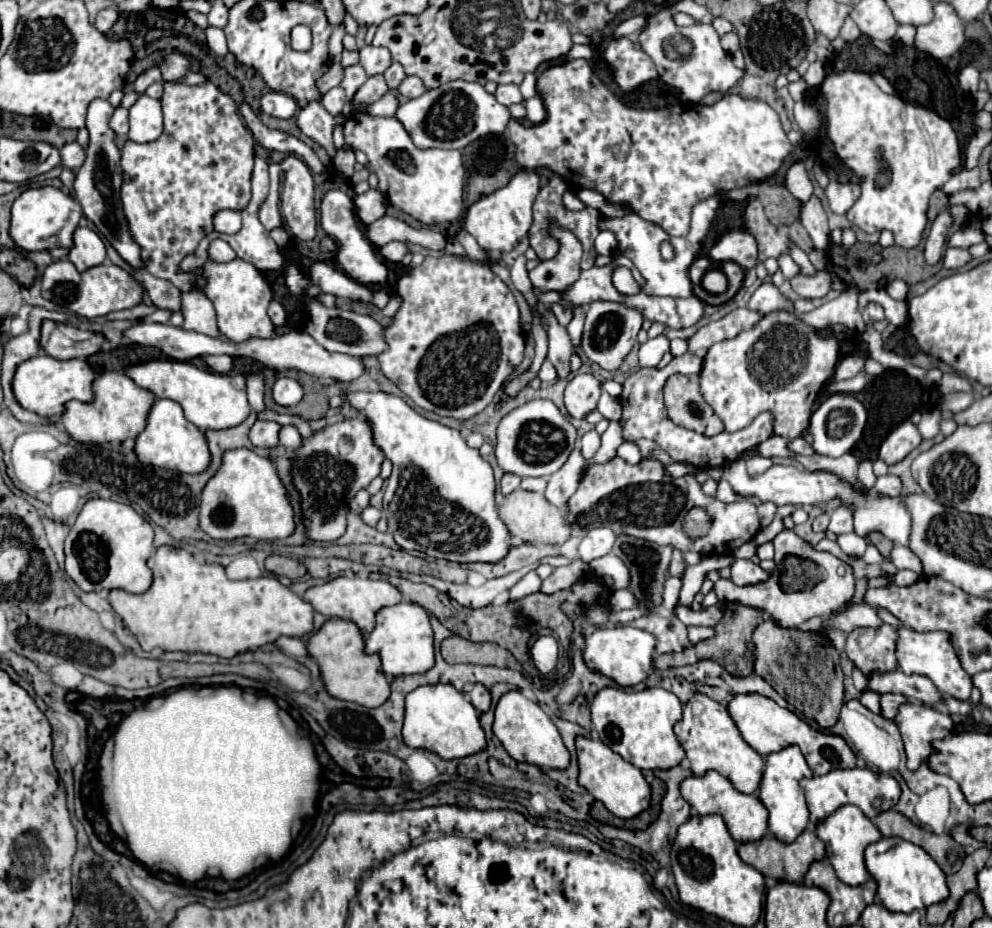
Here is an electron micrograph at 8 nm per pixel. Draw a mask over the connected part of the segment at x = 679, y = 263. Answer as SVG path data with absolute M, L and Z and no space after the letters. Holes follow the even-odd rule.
M713 196L713 198L707 198L703 202L699 202L695 208L693 208L693 216L691 216L691 228L685 236L669 236L663 228L659 228L657 224L647 222L643 220L637 214L631 212L623 218L601 218L599 220L599 228L601 230L611 230L615 236L617 236L617 242L619 242L619 254L627 256L635 266L637 270L643 274L643 278L647 280L645 284L645 294L653 294L653 296L671 296L671 298L689 298L693 296L693 290L691 290L691 282L689 282L689 266L691 262L695 260L699 248L701 248L701 242L703 238L707 236L709 232L709 226L711 226L711 220L715 218L715 210L719 206L721 198L719 196ZM670 240L670 243L675 248L675 258L673 260L663 260L660 254L661 242Z

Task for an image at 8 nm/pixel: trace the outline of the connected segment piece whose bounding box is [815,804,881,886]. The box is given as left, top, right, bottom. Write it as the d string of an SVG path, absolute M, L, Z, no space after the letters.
M847 804L843 808L839 808L835 814L831 814L829 818L821 820L817 824L815 832L825 842L827 860L835 868L837 878L841 878L841 882L845 882L849 886L861 886L869 878L863 852L871 842L877 842L881 838L881 832L877 830L877 826L869 818L865 818L865 814L857 806Z

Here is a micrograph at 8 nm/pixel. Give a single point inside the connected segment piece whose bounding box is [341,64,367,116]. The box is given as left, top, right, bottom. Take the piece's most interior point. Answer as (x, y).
(354, 76)

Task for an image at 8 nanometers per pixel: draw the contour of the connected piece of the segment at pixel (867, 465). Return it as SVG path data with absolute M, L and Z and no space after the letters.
M863 460L861 464L859 464L859 482L865 486L865 488L873 488L873 484L875 484L875 474L873 474L873 468L871 468L871 462L869 460Z

